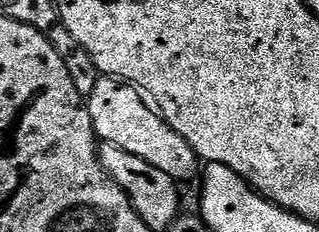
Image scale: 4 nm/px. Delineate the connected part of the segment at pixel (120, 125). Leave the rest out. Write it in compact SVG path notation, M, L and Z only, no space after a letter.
M101 76L95 82L95 90L91 90L87 103L98 141L127 150L127 154L135 154L135 158L143 158L143 162L151 162L151 166L163 170L163 174L171 174L171 178L178 182L191 179L196 172L198 175L197 153L182 136L175 134L172 126L150 107L146 97L132 84L116 80L114 76Z

